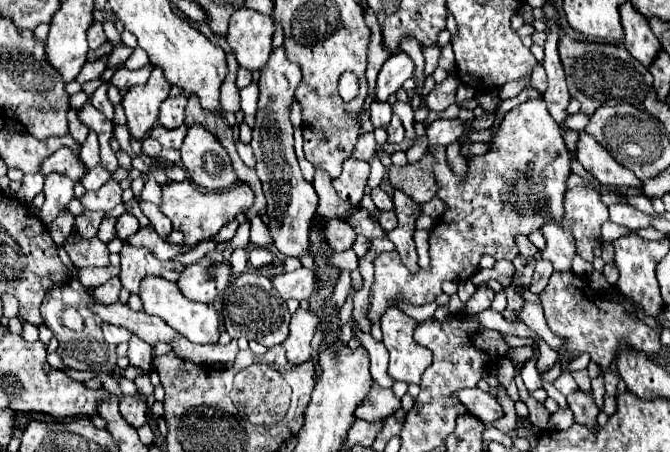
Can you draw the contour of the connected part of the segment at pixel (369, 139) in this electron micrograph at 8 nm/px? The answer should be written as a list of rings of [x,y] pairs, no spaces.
[[[363,133],[363,135],[359,135],[357,145],[355,145],[355,151],[353,151],[351,157],[357,157],[357,159],[361,159],[361,161],[371,161],[371,157],[375,157],[375,155],[381,157],[383,153],[393,155],[393,153],[397,153],[397,151],[407,151],[407,149],[411,149],[411,147],[415,145],[415,141],[417,141],[417,139],[413,139],[411,143],[409,143],[409,141],[403,141],[403,143],[399,143],[399,145],[393,145],[393,143],[377,145],[373,133]]]

